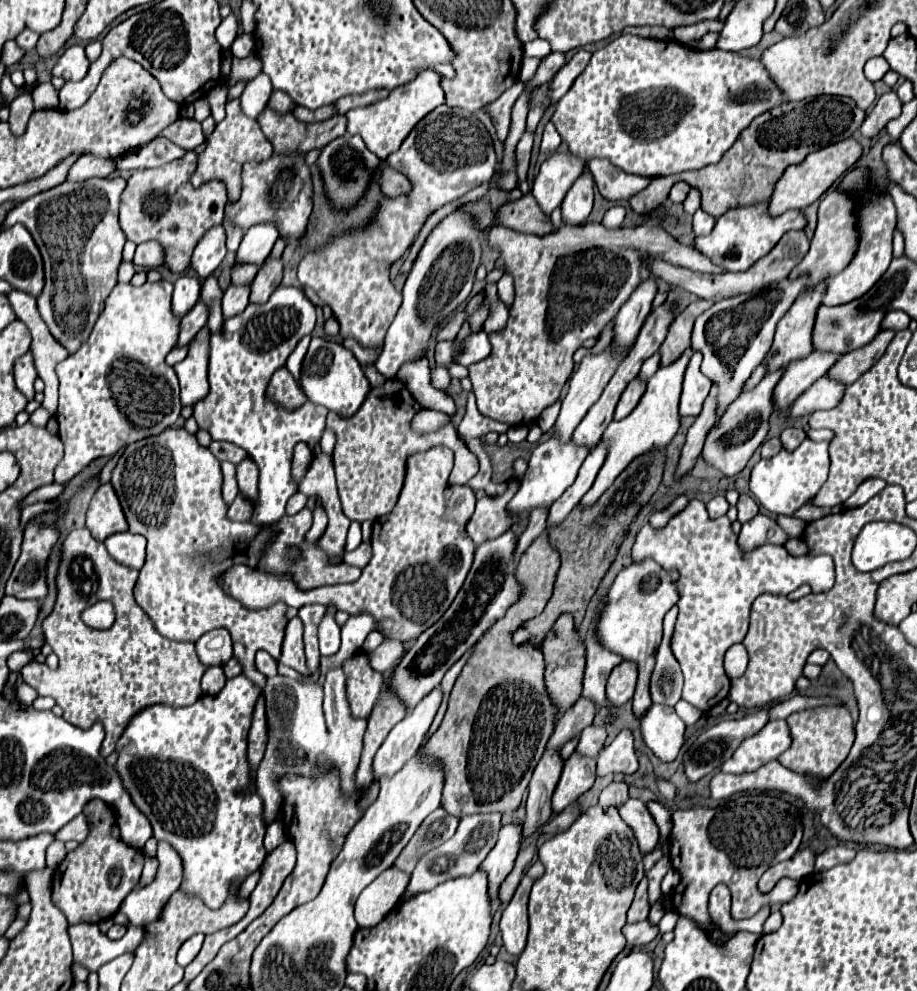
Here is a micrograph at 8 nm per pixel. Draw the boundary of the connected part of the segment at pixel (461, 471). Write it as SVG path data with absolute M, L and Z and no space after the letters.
M395 378L387 380L381 386L373 386L363 406L351 418L341 418L335 416L335 412L329 412L327 426L337 434L337 444L333 450L336 483L343 512L349 520L365 522L391 512L403 488L409 454L423 452L441 444L453 450L456 463L449 476L451 484L467 484L477 474L479 462L459 438L451 422L437 432L415 432L411 428L413 416L421 410L425 410L425 406L413 398L413 394L401 380Z

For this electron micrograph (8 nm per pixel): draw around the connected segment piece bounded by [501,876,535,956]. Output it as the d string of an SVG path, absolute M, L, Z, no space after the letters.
M523 876L519 888L515 890L513 900L505 908L501 916L501 934L503 934L503 946L507 948L509 954L519 956L525 948L527 942L527 932L529 932L529 922L527 922L527 900L529 892L533 886L533 878Z

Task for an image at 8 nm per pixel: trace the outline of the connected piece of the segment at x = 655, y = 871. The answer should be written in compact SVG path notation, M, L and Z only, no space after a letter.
M663 856L663 860L651 868L651 872L647 872L647 878L649 878L649 900L651 904L661 896L661 880L663 876L671 870L671 862L669 862L669 856Z

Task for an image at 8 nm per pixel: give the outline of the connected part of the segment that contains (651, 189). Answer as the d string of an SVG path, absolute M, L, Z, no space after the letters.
M673 176L653 178L651 184L643 192L637 192L635 196L629 198L629 206L637 214L651 214L665 204L673 184L675 184Z

